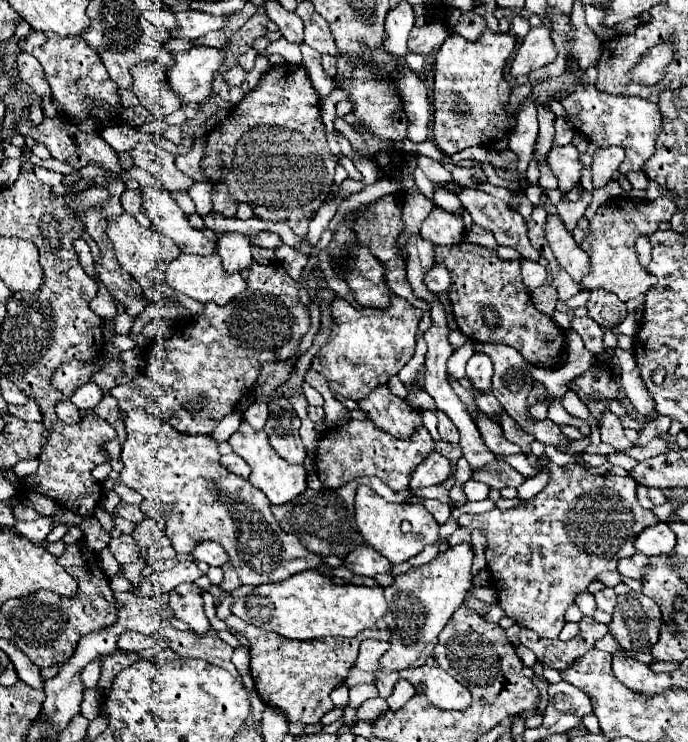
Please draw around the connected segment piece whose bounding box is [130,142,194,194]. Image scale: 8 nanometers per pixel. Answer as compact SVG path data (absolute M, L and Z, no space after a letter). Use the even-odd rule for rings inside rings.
M142 142L136 144L130 150L134 158L134 166L148 170L154 178L158 178L172 194L188 192L190 184L194 184L192 178L188 178L184 172L180 172L174 164L174 154L160 148L156 142Z

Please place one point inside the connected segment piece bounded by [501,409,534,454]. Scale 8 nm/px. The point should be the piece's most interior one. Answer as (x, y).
(513, 432)

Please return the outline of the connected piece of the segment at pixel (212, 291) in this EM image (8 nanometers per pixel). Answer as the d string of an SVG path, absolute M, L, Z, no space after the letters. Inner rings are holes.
M214 252L210 256L192 256L192 254L180 254L176 260L172 260L170 264L162 262L160 264L162 272L164 272L164 282L168 286L172 286L176 292L182 292L194 300L200 302L216 302L218 306L228 304L234 296L238 296L240 292L246 290L246 282L240 276L240 272L232 272L228 274L222 268L222 260L220 256Z

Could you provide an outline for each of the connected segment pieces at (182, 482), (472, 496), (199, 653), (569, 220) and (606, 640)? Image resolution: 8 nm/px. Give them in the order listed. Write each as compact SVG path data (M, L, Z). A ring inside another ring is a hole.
M144 410L126 412L124 424L128 438L122 444L122 462L126 466L120 474L122 484L144 496L140 510L162 526L178 554L190 554L194 550L194 544L200 544L202 540L214 540L228 552L230 562L234 564L242 584L254 586L286 580L292 574L318 568L324 562L322 556L310 552L302 544L302 540L298 540L298 536L282 530L272 514L272 504L266 494L254 488L248 480L234 476L226 468L222 468L218 442L212 436L190 436L176 432L170 424L158 422Z
M468 480L462 488L464 488L464 494L466 494L466 498L468 498L470 502L486 500L486 498L488 498L488 492L490 492L490 488L488 488L486 484L476 482L476 480Z
M162 620L162 624L158 624L158 630L154 634L146 634L146 636L156 638L156 648L153 648L156 650L156 656L160 654L160 651L172 648L174 652L178 652L184 658L202 658L210 664L216 664L216 666L228 670L232 676L238 676L238 670L230 660L232 646L228 646L216 634L212 634L212 630L198 636L192 632L174 630L172 626L167 625L171 625L170 620Z
M584 192L578 202L558 202L558 204L556 204L558 216L562 218L562 222L564 222L564 226L568 228L568 232L572 232L572 230L576 228L578 220L584 216L584 210L586 210L586 206L590 204L590 198L592 198L592 194Z
M606 634L602 640L598 640L598 642L596 642L596 648L598 648L598 650L608 652L608 654L622 650L622 646L616 642L616 638L614 638L612 634Z

